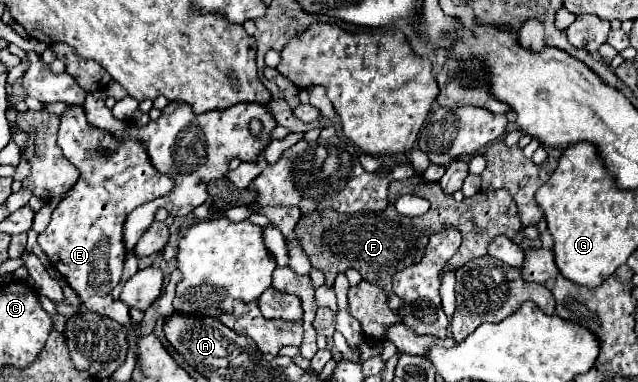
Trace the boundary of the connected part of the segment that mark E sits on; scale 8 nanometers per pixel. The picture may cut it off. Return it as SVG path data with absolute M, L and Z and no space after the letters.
M69 105L59 119L57 145L79 169L81 177L69 189L67 197L59 201L47 229L39 233L39 245L47 253L51 265L77 291L87 309L111 317L119 325L141 321L141 311L129 309L127 305L113 305L111 299L111 291L123 275L123 223L135 207L167 195L175 187L175 181L153 167L139 139L117 139L105 129L89 125L81 105Z

